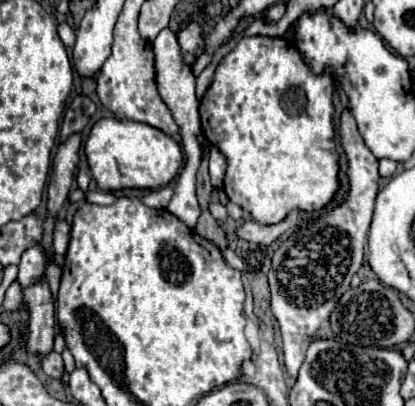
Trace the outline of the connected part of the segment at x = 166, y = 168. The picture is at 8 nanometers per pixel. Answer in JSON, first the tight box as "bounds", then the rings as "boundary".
{"bounds":[85,118,183,192],"boundary":[[[101,118],[93,124],[85,142],[85,156],[97,186],[107,192],[123,188],[161,188],[169,184],[183,166],[181,146],[171,136],[149,124],[117,118]]]}

